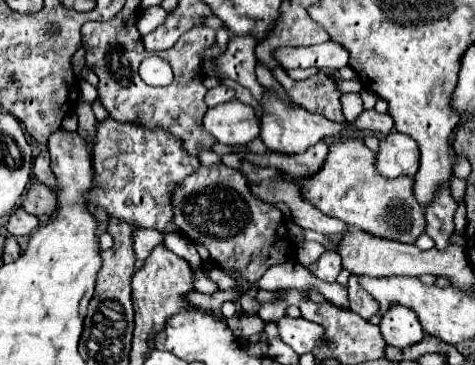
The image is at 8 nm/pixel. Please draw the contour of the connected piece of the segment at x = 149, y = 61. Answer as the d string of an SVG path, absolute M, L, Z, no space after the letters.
M148 56L140 64L140 78L148 86L166 86L170 82L170 66L166 62L160 62L158 56Z

